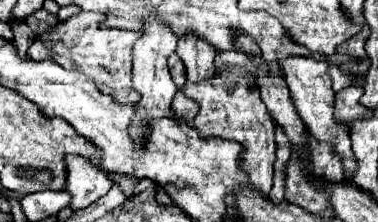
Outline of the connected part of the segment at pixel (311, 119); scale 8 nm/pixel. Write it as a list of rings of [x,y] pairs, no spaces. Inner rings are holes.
[[[295,57],[295,59],[281,61],[281,69],[285,73],[285,81],[291,91],[291,99],[295,99],[295,107],[299,107],[299,115],[303,115],[303,121],[309,127],[309,135],[317,141],[327,141],[335,147],[333,151],[343,161],[345,177],[351,179],[353,171],[357,169],[357,161],[351,151],[349,127],[335,119],[335,91],[331,89],[331,79],[329,79],[327,67],[329,67],[327,63],[319,63],[319,61],[307,59],[307,57]]]

